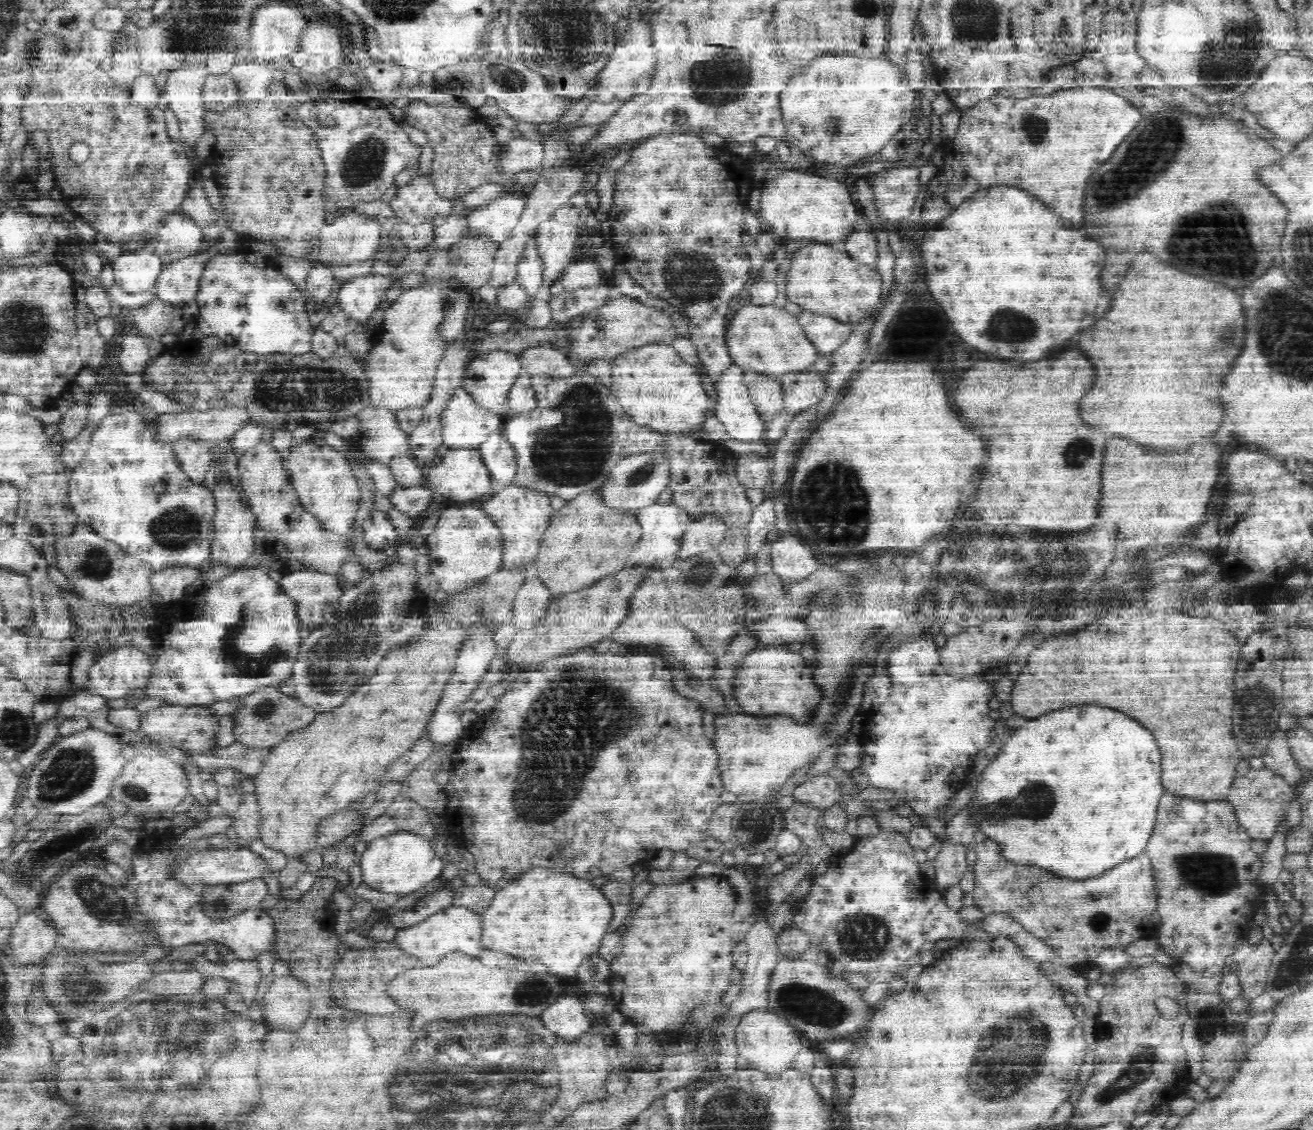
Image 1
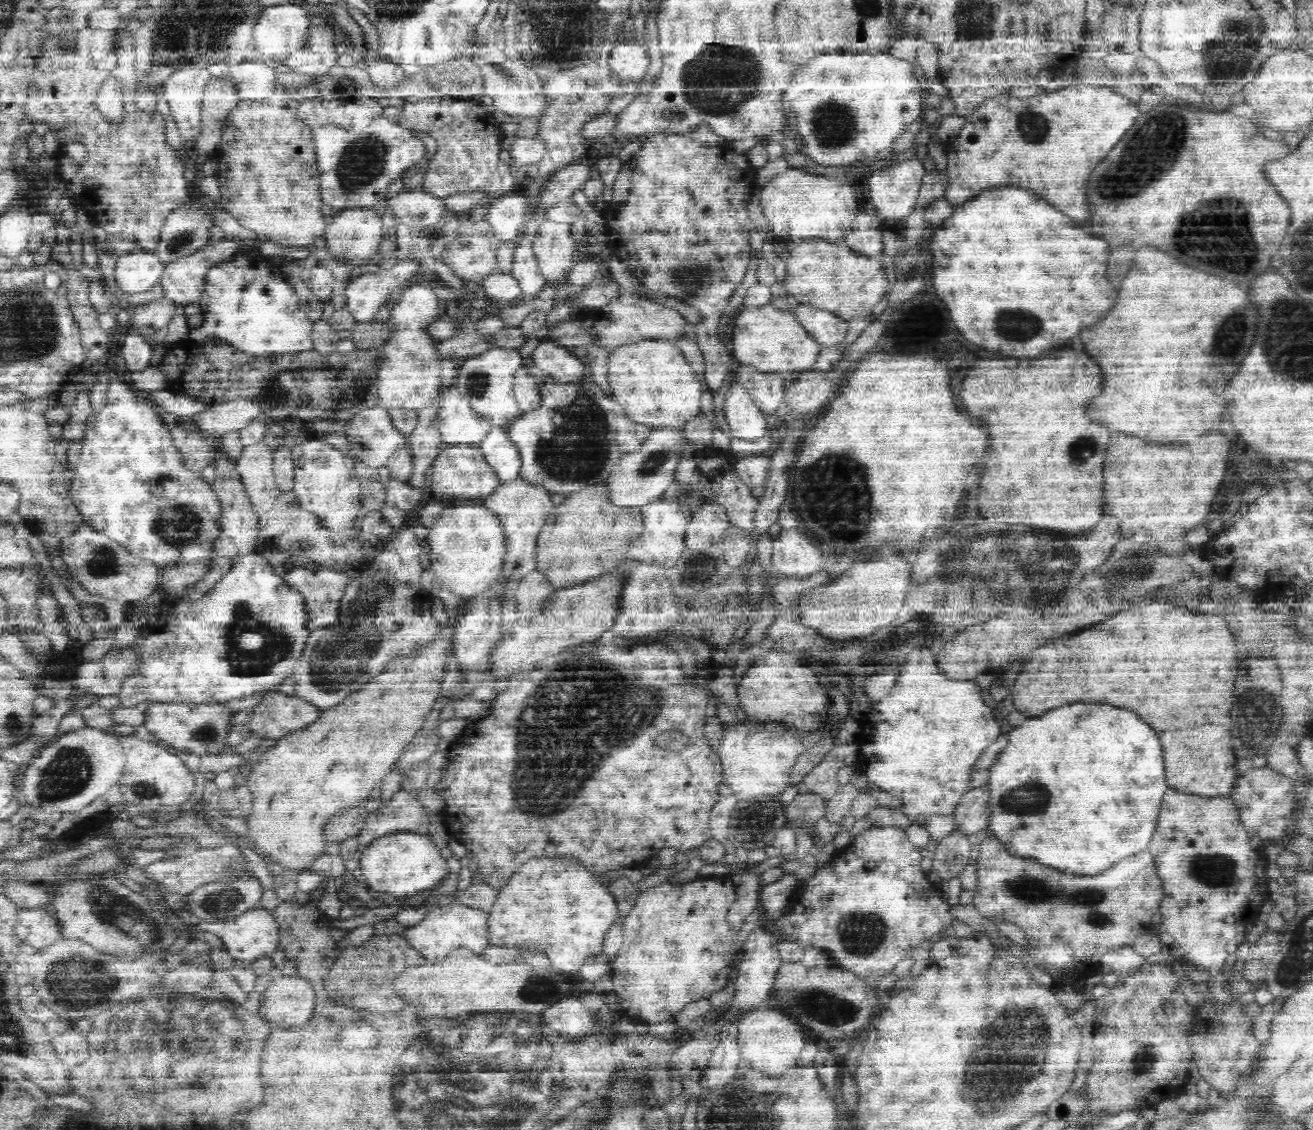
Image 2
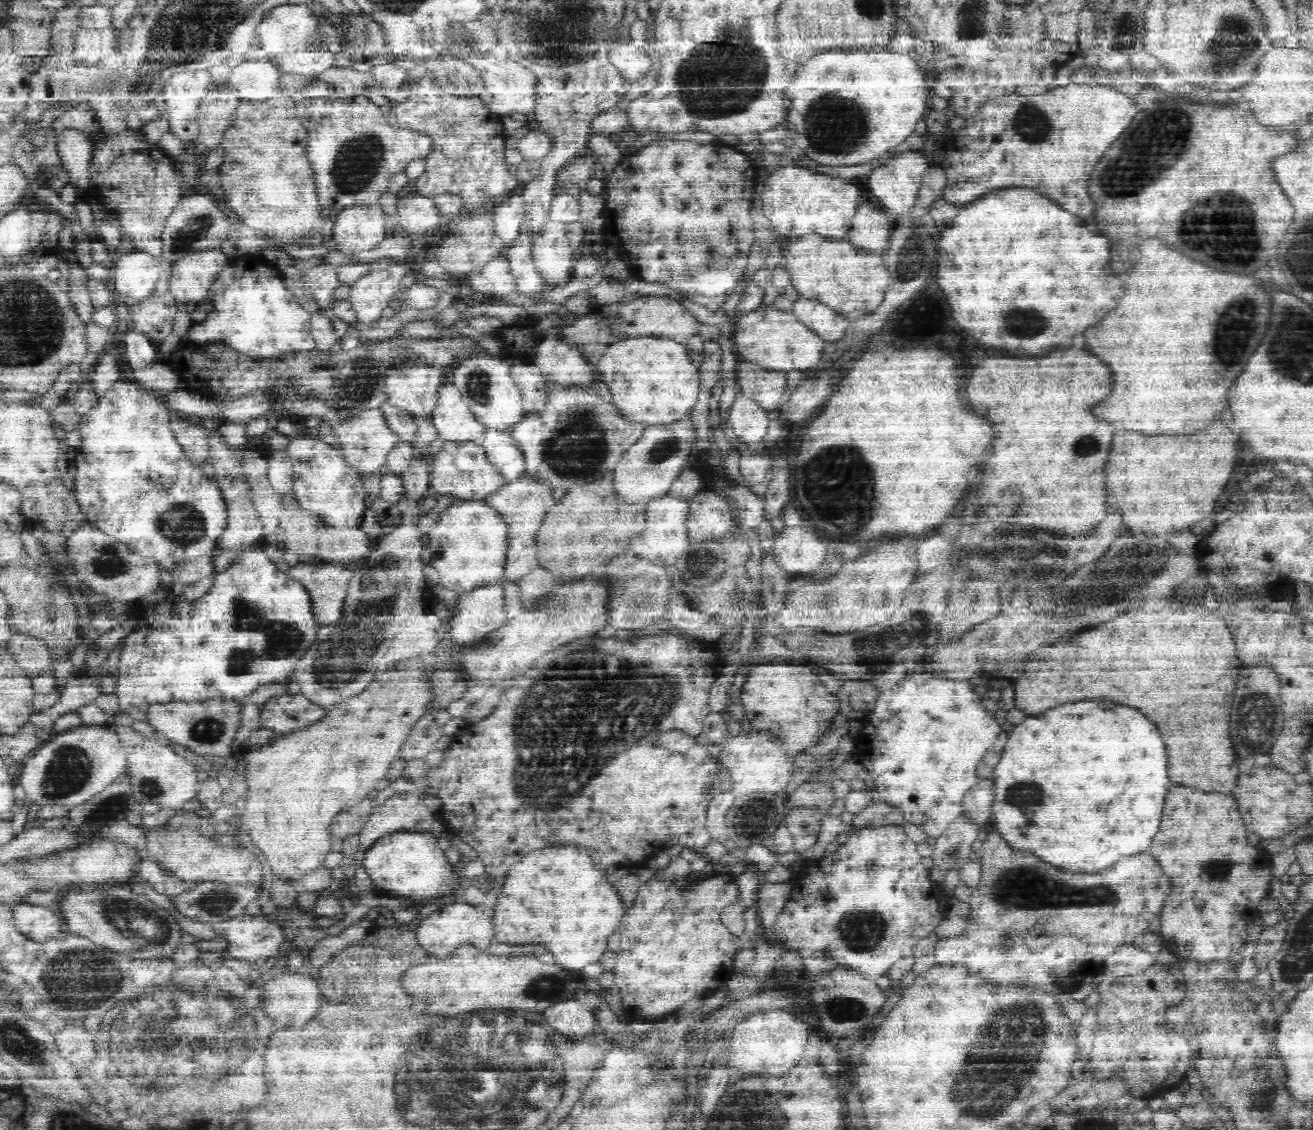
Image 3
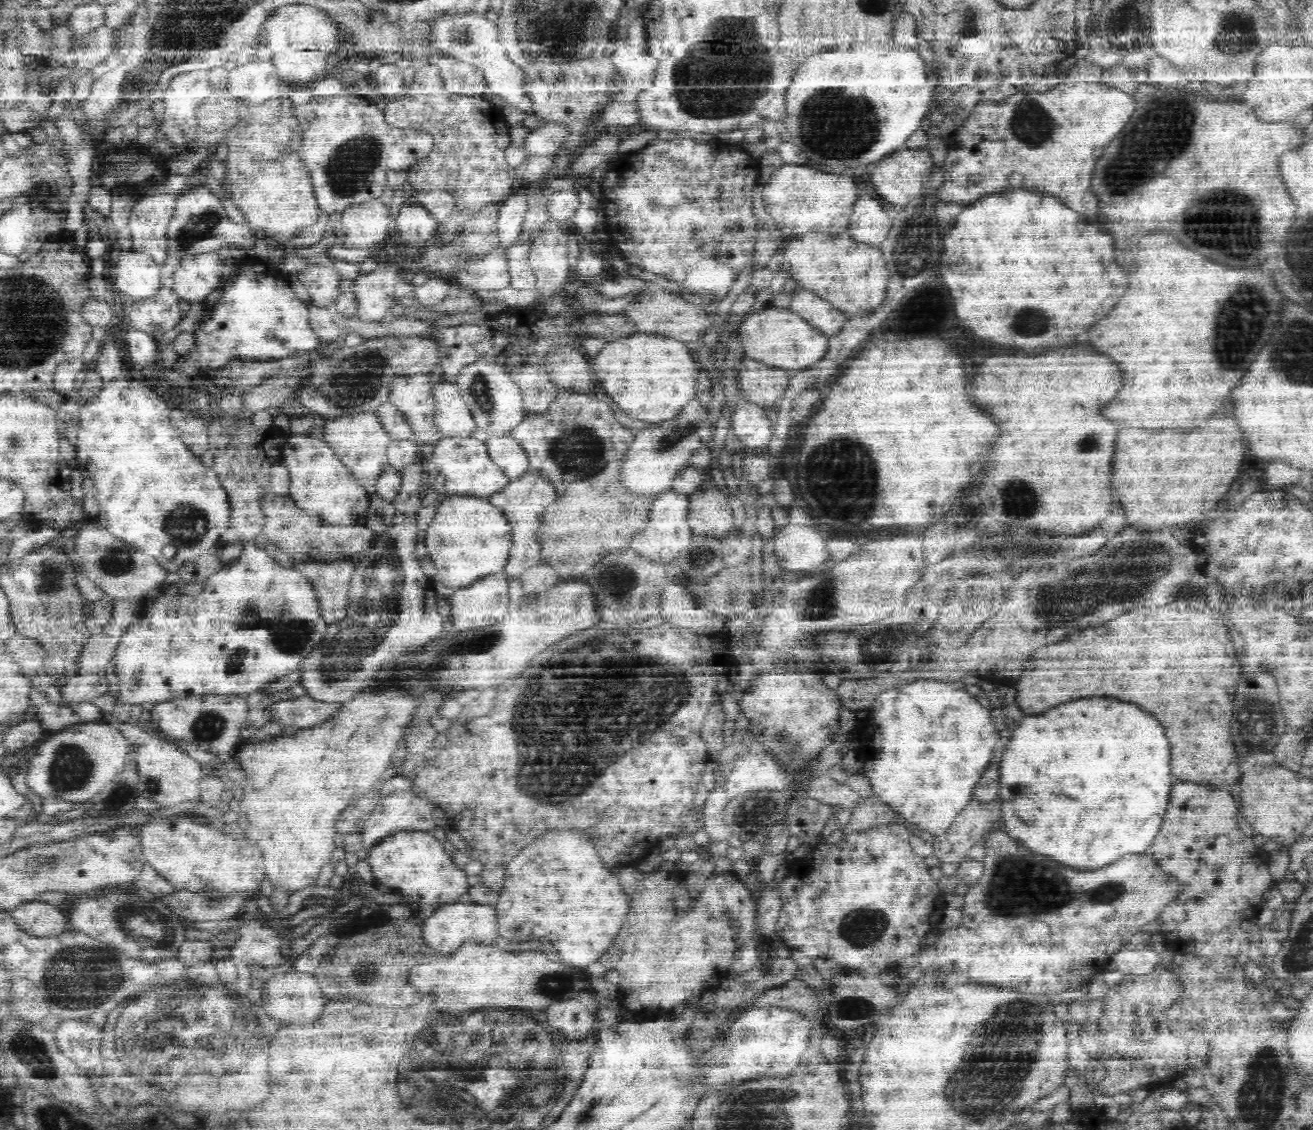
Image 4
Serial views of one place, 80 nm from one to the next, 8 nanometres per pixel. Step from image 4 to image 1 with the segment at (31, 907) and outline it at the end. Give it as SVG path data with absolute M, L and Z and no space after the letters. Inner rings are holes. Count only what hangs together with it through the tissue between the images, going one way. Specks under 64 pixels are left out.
M41 909L22 911L12 931L13 953L5 955L14 963L32 964L36 956L57 946L58 929Z

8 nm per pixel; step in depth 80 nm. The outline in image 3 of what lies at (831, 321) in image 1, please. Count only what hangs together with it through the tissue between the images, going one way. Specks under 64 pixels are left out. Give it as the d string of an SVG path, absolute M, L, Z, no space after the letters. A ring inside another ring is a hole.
M799 295L798 300L793 302L791 311L826 341L842 338L846 328L851 324L849 319L837 310L805 295Z

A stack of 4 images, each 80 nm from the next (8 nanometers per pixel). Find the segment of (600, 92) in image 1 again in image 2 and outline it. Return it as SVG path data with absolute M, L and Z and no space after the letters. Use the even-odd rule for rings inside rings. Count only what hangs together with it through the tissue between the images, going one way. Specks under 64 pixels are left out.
M634 40L618 43L611 54L610 67L622 80L642 78L648 66L650 67L648 53Z

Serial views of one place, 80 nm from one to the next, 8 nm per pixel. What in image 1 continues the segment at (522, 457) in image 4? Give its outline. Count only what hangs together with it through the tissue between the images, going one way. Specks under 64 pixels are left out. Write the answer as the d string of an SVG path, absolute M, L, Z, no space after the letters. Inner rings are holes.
M499 428L487 436L479 445L482 458L493 474L497 486L513 482L517 473L515 448L506 440L506 435Z

